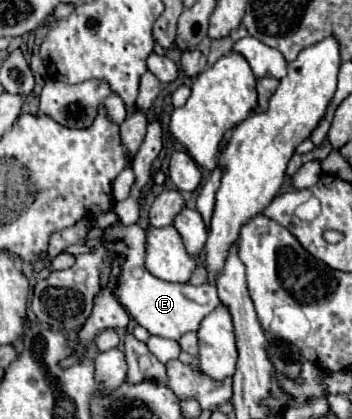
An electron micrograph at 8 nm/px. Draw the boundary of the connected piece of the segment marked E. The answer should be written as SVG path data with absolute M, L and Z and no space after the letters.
M115 224L103 230L103 250L111 254L111 264L121 262L121 272L115 278L115 296L131 318L141 324L149 334L179 340L187 332L195 332L201 320L217 308L221 302L217 290L211 284L193 286L193 284L171 284L151 276L143 264L145 258L145 230L139 224Z

